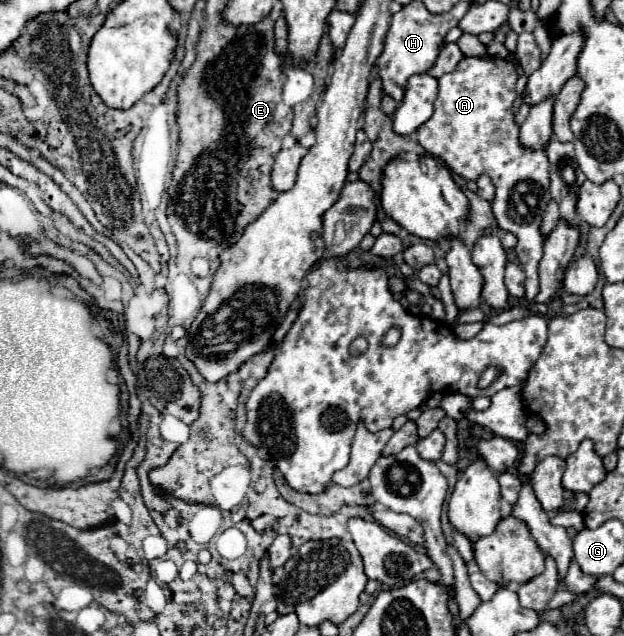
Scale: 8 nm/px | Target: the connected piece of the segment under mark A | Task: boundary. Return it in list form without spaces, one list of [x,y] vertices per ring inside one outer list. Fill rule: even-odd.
[[[463,56],[457,68],[449,74],[439,78],[439,94],[435,100],[435,112],[429,122],[417,128],[417,142],[425,148],[427,154],[443,160],[451,172],[459,174],[465,180],[475,180],[479,174],[487,174],[495,184],[495,198],[491,202],[491,210],[495,222],[501,230],[511,232],[517,236],[517,258],[525,270],[525,298],[531,302],[539,292],[539,274],[537,266],[543,254],[543,234],[541,234],[541,218],[545,212],[547,202],[551,200],[549,194],[549,160],[545,150],[527,150],[519,144],[519,126],[515,124],[513,102],[515,102],[515,82],[519,74],[509,60],[493,58],[493,56]],[[525,182],[529,186],[527,192],[517,192],[517,184]]]

